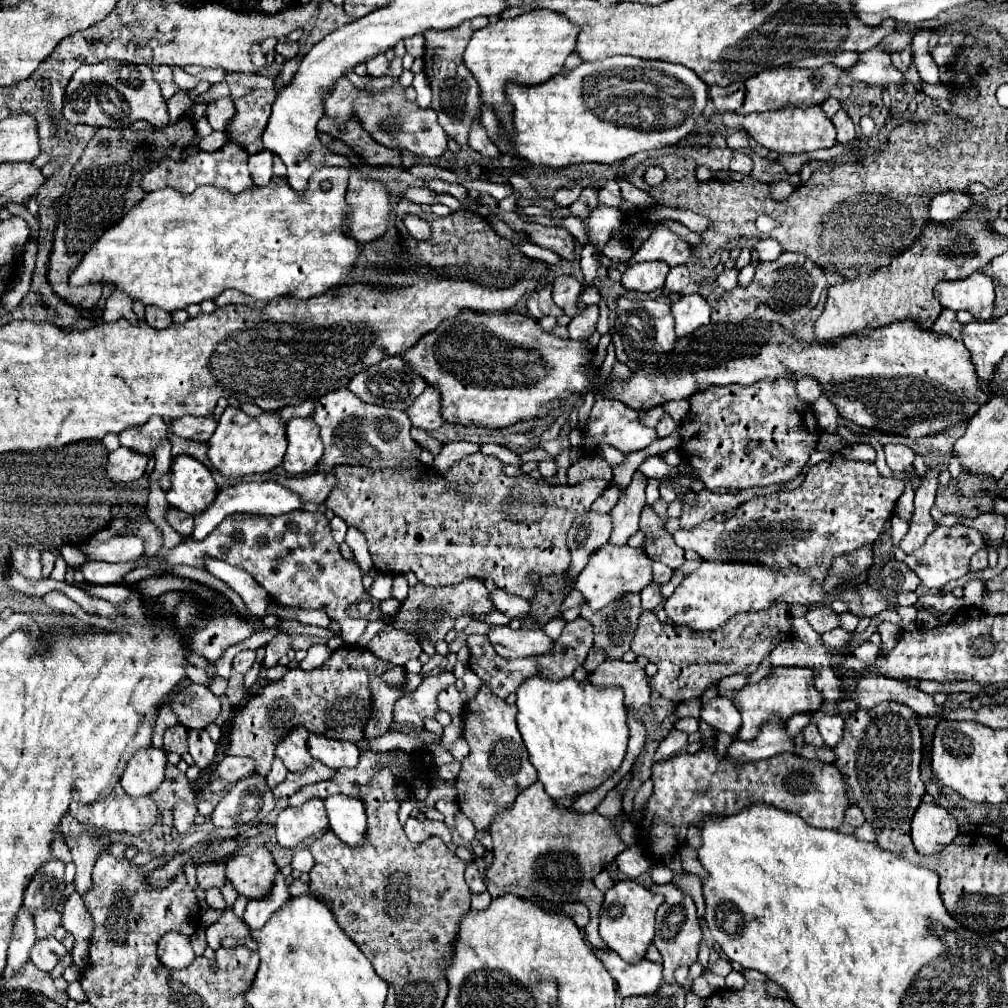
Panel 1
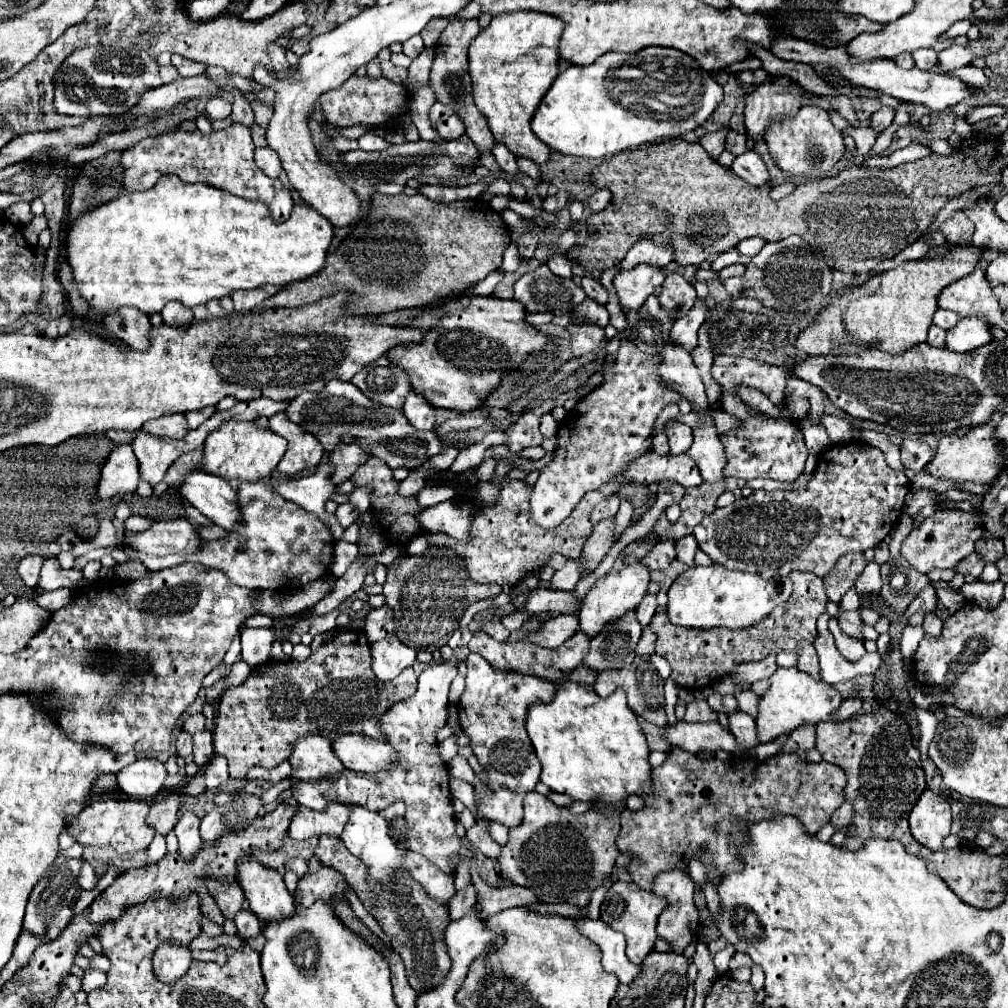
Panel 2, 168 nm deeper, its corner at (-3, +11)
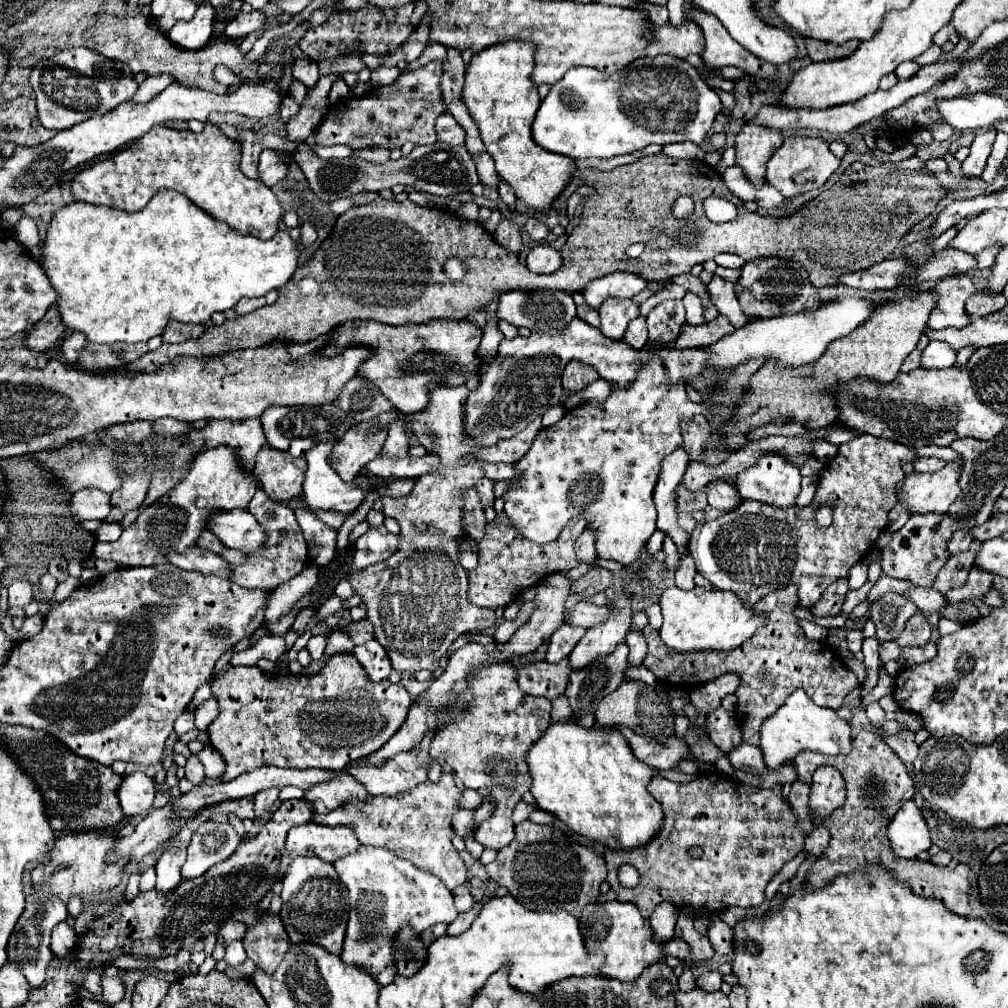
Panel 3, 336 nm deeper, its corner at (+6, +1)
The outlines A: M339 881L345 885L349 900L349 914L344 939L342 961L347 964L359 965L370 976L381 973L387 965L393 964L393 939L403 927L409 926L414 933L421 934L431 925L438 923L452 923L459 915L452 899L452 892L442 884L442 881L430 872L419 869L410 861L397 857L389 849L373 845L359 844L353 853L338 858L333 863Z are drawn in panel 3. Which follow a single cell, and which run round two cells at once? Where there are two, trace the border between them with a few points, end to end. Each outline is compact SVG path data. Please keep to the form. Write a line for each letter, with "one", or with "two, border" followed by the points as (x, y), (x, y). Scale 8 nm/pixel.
A: one

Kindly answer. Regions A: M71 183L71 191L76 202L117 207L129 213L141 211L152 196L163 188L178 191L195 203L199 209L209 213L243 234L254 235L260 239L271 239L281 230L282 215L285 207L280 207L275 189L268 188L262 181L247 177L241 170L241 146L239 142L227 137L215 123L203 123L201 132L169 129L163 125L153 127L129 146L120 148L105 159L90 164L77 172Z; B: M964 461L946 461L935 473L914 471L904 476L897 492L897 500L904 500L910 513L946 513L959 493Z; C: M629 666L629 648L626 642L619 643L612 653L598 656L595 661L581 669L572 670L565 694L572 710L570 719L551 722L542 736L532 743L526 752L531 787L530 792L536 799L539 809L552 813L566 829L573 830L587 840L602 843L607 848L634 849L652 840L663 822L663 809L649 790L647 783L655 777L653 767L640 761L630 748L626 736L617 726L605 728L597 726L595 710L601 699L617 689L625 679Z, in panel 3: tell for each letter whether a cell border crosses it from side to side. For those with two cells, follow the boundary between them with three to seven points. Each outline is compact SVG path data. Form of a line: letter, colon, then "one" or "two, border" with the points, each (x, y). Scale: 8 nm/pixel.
A: one
B: one
C: two, border (572, 717), (583, 726), (596, 726)

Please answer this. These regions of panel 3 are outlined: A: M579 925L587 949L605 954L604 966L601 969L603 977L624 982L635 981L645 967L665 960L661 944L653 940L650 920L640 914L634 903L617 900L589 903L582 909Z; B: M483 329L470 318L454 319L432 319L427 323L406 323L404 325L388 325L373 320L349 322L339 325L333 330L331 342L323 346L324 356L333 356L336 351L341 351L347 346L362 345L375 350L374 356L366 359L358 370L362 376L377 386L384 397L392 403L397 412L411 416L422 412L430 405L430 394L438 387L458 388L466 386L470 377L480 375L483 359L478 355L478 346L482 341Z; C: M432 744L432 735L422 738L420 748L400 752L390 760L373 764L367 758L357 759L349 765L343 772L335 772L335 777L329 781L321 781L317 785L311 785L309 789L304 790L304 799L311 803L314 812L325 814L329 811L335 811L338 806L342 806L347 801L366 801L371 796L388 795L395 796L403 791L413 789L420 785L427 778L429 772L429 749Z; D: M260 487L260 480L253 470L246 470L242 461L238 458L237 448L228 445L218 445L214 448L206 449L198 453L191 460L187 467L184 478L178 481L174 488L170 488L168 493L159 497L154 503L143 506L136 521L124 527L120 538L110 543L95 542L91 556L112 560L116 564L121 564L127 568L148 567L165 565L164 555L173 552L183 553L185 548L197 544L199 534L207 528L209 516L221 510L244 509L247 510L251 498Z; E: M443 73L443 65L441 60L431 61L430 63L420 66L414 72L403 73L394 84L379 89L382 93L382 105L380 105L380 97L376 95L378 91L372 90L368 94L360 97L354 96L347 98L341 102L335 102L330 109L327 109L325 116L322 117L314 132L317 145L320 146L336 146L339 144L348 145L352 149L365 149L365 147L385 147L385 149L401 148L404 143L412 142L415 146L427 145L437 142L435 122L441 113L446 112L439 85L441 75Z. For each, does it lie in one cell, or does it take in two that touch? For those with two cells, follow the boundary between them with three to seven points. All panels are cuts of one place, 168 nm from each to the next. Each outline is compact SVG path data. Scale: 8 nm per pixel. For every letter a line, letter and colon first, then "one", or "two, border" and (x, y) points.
A: one
B: one
C: two, border (346, 769), (359, 782), (371, 795)
D: one
E: one

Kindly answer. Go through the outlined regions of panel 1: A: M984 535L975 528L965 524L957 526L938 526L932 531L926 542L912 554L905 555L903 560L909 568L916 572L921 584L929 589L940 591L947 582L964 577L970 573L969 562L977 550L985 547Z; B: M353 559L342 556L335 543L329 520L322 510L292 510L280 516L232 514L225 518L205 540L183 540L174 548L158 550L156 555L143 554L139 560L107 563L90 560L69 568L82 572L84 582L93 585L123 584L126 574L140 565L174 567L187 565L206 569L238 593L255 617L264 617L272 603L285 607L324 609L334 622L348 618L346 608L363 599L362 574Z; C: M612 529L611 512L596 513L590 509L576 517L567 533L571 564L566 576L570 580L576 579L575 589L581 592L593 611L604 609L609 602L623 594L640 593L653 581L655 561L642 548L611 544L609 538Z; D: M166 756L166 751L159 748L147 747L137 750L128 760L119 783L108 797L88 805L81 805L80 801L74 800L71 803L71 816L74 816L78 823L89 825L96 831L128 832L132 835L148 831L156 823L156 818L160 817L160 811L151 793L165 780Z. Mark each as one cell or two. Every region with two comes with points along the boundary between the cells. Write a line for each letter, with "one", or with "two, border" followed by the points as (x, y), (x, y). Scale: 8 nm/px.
A: one
B: two, border (205, 568), (203, 559), (212, 556), (245, 569), (264, 588), (272, 602)
C: two, border (608, 541), (587, 559), (586, 564), (576, 579)
D: two, border (119, 782), (123, 789), (132, 796), (150, 794)

